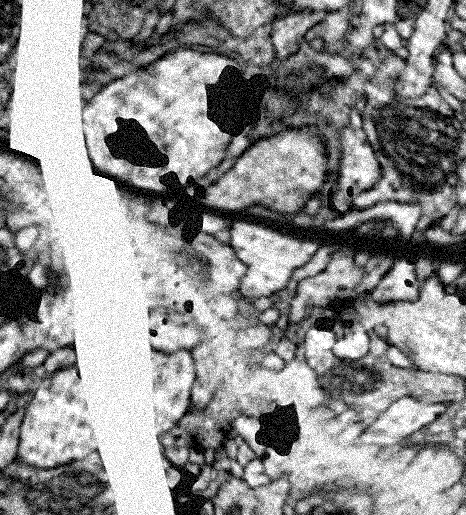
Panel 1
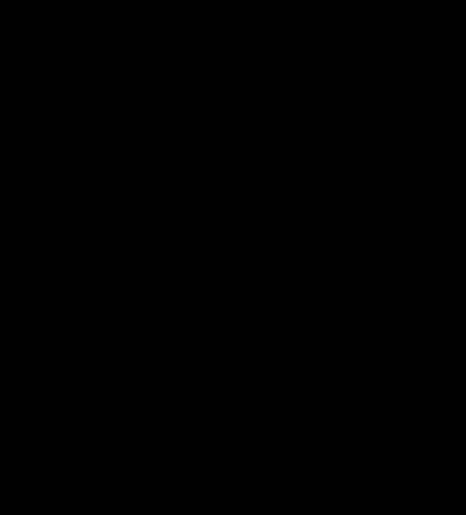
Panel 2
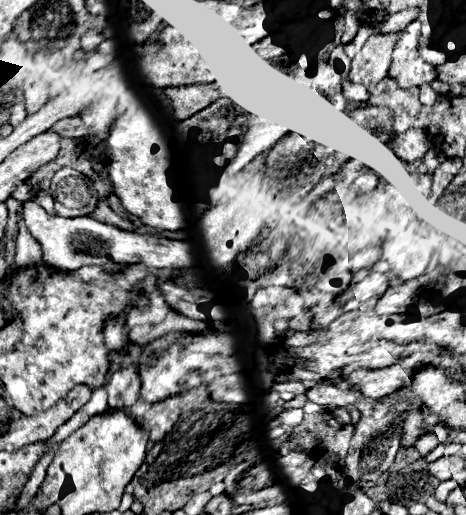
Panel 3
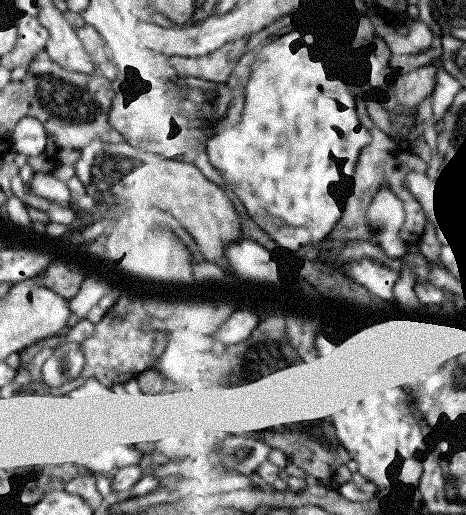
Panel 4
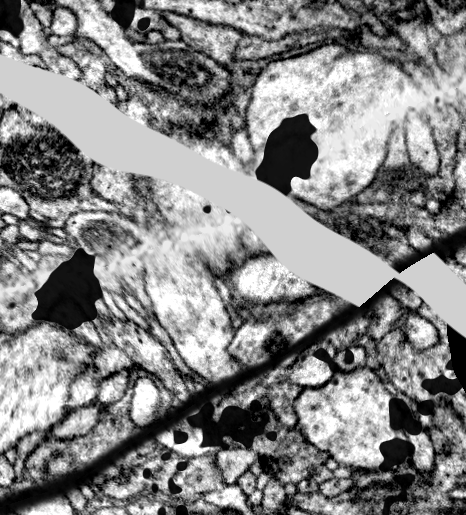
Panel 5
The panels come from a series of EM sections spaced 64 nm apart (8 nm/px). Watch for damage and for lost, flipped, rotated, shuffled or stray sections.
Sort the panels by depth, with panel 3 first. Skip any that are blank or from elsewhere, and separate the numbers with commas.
3, 4, 5, 1

